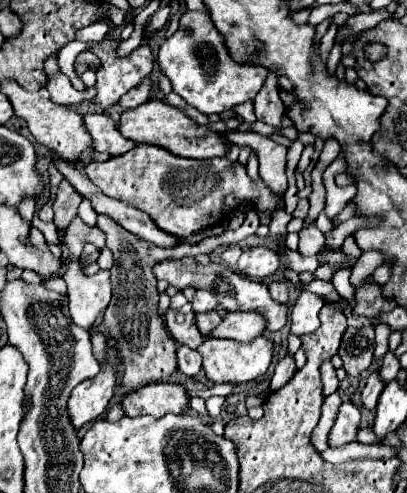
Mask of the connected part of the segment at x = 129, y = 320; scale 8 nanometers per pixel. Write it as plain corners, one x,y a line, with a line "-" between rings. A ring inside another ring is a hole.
251,208
245,212
245,220
237,230
225,230
223,234
209,236
199,244
179,244
175,248
159,248
141,240
139,236
133,236
131,232
125,232
125,228
121,228
121,224
117,224
115,220
97,214
97,228
107,234
107,248
113,252
113,268
111,268
113,300
109,302
109,308
105,308
103,312
103,324
109,336
113,338
125,368
119,392
123,394
135,392
147,384
165,380
177,370
177,358
175,358
177,342
169,336
163,318
159,316
159,292
157,292
157,278
153,276
153,264
165,258
211,254
215,248
237,244
243,238
255,234
257,226
259,226
259,212

